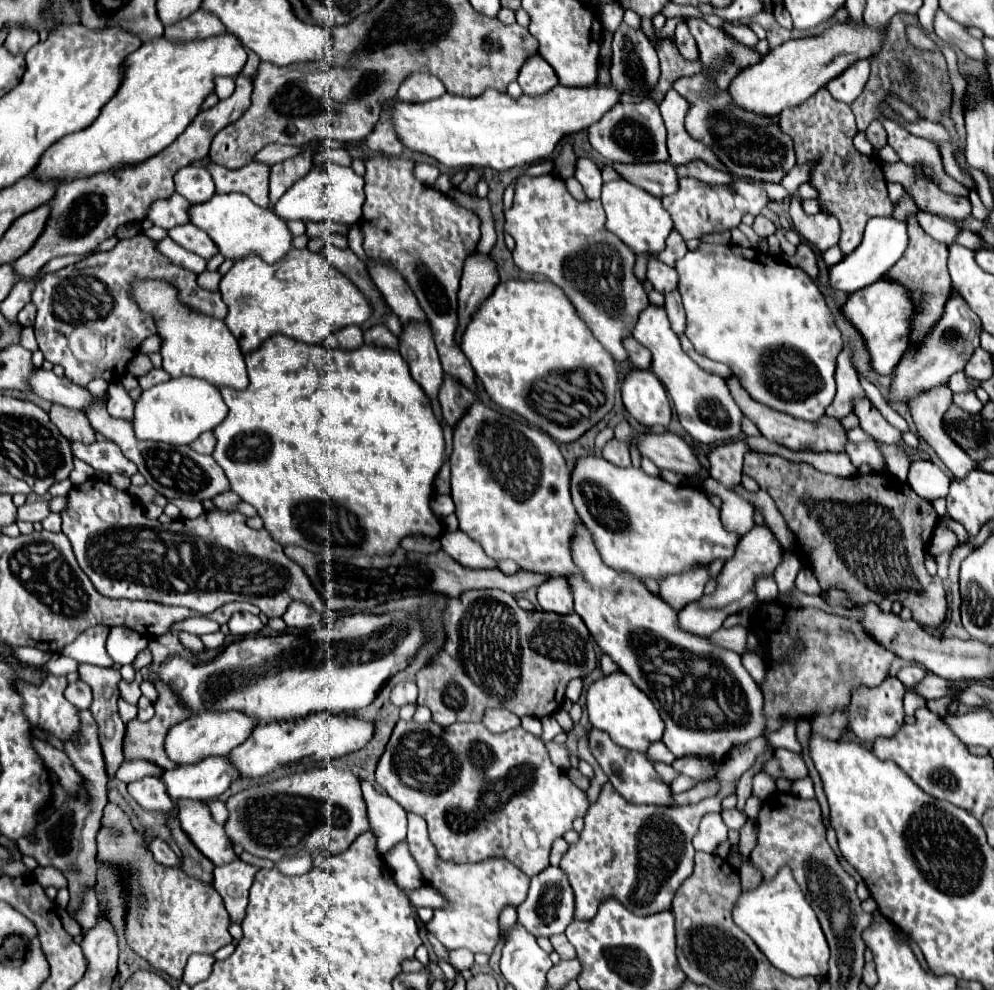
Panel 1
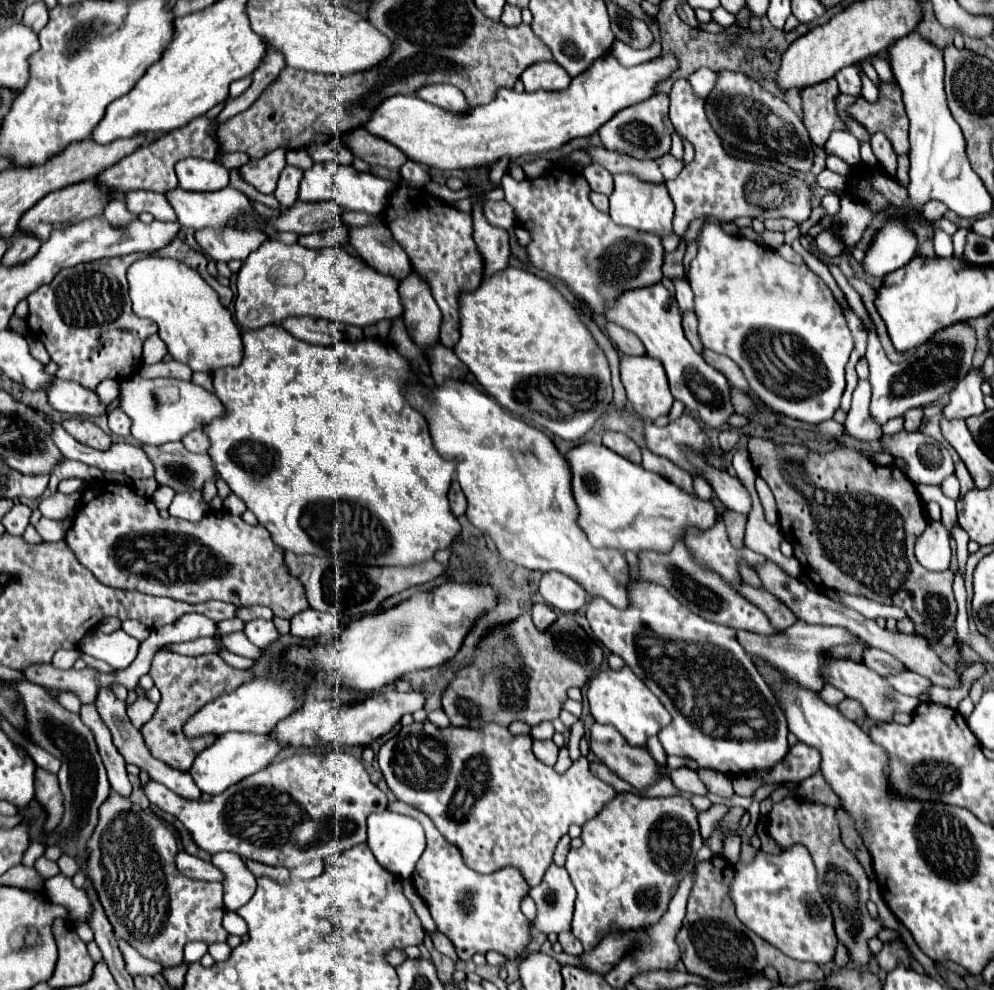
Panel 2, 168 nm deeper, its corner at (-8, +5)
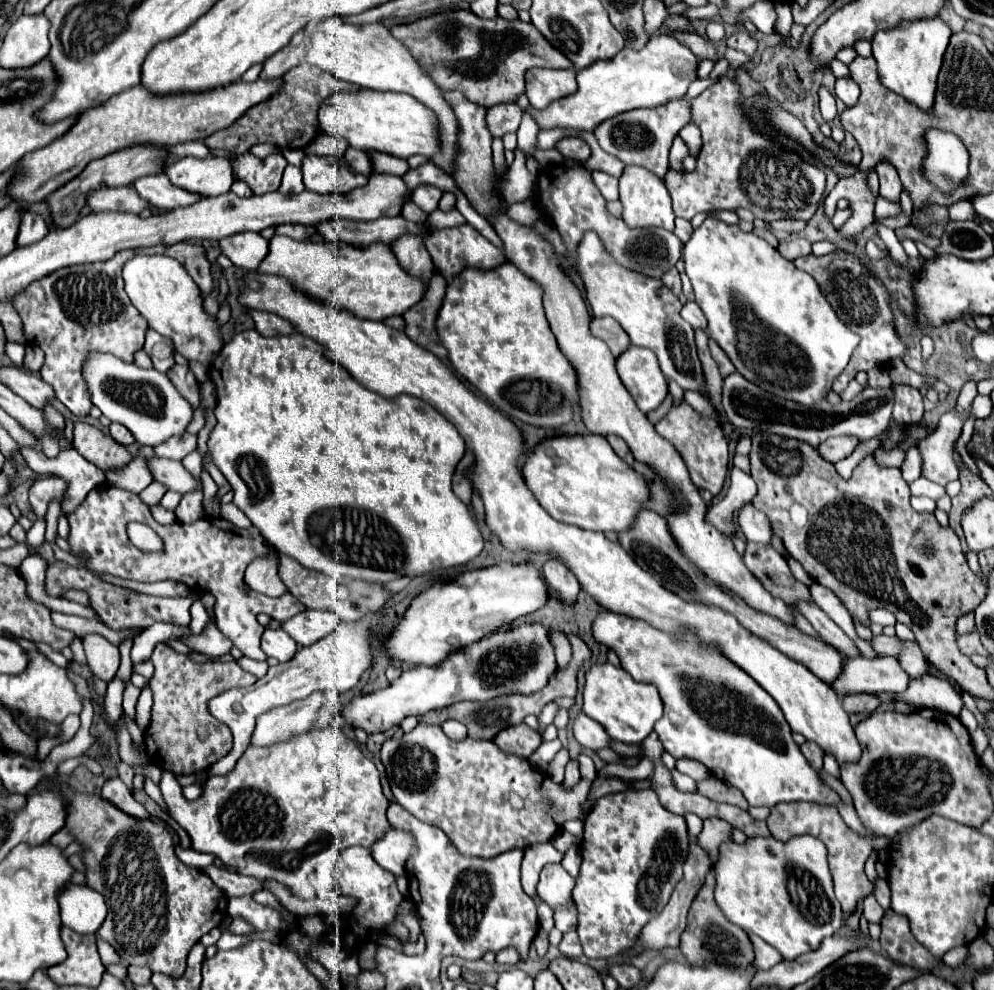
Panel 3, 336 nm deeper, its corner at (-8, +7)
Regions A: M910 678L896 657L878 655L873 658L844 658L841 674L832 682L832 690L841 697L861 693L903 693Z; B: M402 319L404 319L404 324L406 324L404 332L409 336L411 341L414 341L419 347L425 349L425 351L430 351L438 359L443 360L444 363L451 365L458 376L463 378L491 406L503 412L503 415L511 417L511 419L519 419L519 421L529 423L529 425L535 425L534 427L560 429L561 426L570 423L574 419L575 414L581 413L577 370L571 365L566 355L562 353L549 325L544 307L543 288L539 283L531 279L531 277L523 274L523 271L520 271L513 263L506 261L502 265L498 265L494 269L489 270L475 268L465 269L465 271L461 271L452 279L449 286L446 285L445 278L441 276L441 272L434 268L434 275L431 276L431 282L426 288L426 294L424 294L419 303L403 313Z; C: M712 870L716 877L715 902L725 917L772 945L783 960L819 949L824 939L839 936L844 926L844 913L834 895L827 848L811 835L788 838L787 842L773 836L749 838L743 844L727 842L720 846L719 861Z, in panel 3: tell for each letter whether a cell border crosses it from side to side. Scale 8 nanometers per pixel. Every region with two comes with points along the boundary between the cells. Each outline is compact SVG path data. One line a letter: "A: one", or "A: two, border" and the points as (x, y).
A: one
B: two, border (447, 285), (435, 319), (435, 329), (439, 340), (447, 351), (449, 363)
C: one

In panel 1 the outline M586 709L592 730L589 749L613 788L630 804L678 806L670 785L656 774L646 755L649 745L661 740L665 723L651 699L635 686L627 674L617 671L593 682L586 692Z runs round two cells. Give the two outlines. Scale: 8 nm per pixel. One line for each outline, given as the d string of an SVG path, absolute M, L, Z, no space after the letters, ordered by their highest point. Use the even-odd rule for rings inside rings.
M617 671L593 682L586 692L586 709L593 728L609 734L611 740L626 750L647 753L649 745L661 740L665 723L651 699L635 686L627 674Z
M592 728L589 735L589 749L603 772L607 776L613 788L629 801L630 804L637 805L656 805L662 807L678 806L671 791L670 785L663 782L663 779L656 774L655 768L652 766L652 760L644 752L634 750L626 750L611 740L609 734L603 730Z

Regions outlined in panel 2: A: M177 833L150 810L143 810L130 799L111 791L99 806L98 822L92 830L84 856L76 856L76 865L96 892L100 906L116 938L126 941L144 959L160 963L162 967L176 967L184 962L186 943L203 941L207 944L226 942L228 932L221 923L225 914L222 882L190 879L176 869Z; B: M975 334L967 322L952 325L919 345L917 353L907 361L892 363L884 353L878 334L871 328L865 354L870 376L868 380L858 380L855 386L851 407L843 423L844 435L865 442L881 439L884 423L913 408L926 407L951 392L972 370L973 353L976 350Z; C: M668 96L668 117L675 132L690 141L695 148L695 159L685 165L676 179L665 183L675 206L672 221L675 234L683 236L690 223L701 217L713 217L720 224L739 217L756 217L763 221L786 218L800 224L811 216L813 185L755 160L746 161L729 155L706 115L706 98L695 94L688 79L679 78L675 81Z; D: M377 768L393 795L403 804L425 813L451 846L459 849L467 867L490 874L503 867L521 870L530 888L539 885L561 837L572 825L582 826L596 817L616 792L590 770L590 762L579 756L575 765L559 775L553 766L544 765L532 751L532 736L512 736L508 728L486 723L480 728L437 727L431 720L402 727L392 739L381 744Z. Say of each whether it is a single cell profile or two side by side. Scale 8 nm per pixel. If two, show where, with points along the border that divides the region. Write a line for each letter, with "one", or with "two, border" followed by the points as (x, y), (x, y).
A: one
B: two, border (869, 380), (871, 387), (867, 413), (872, 420), (881, 426)
C: one
D: one

